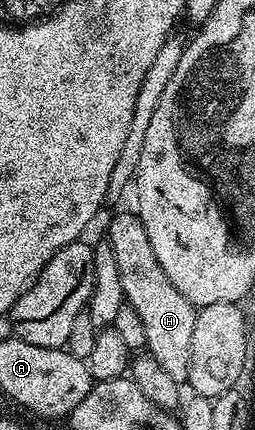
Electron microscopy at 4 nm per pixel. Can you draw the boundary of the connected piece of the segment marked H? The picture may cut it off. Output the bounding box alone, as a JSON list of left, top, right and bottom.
[105,210,196,382]

